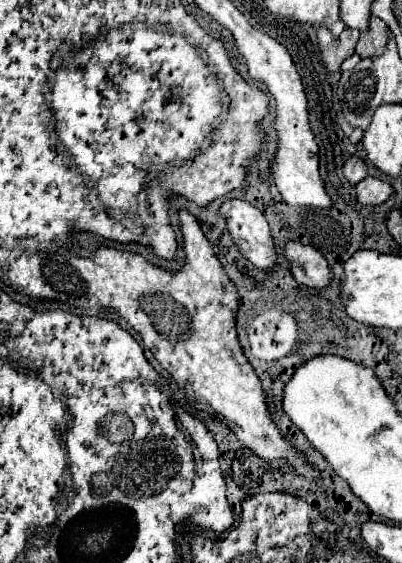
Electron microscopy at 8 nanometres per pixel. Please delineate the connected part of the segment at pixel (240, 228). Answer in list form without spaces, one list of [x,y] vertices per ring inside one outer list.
[[[226,199],[220,207],[226,229],[240,253],[258,269],[268,271],[276,263],[270,227],[262,211],[242,199]]]

